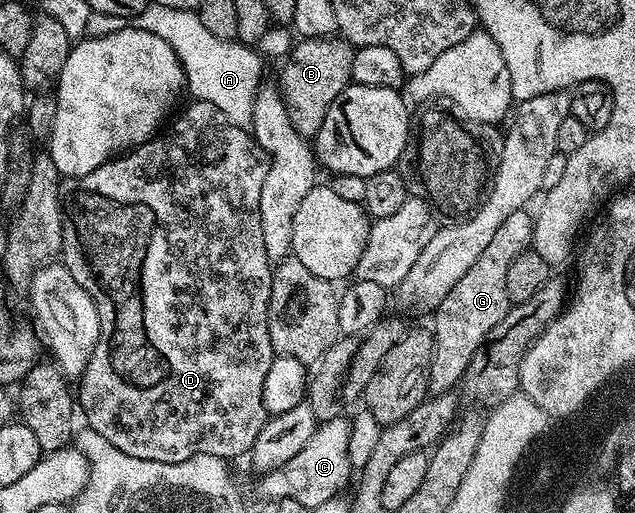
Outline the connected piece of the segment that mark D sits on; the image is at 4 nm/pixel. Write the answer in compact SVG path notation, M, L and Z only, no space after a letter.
M196 99L190 100L190 102L190 105L182 111L181 118L174 123L173 130L170 133L162 132L153 140L145 141L143 144L114 157L111 161L104 161L102 165L95 167L95 171L91 171L87 175L67 177L61 182L61 226L63 227L63 239L65 240L61 244L63 264L69 268L71 275L75 275L75 283L79 283L79 287L83 287L83 291L87 291L87 295L91 295L91 299L95 303L95 311L99 311L99 339L95 343L95 351L91 355L87 367L80 375L79 384L81 386L78 389L76 386L75 389L75 397L79 402L80 412L81 409L85 412L84 424L95 430L99 435L103 435L103 439L107 439L107 443L111 443L111 447L119 447L119 451L123 451L123 455L131 455L135 459L147 459L155 463L183 463L197 453L215 455L226 459L241 457L244 453L246 456L252 450L255 439L259 439L259 431L263 431L267 420L267 414L263 407L263 379L267 379L267 370L270 369L275 356L271 347L271 335L267 331L267 315L269 314L274 266L269 260L267 247L263 243L263 223L259 219L259 195L263 195L263 183L267 179L267 171L269 170L269 156L261 150L261 146L253 138L250 130L231 123L217 107L209 102Z

